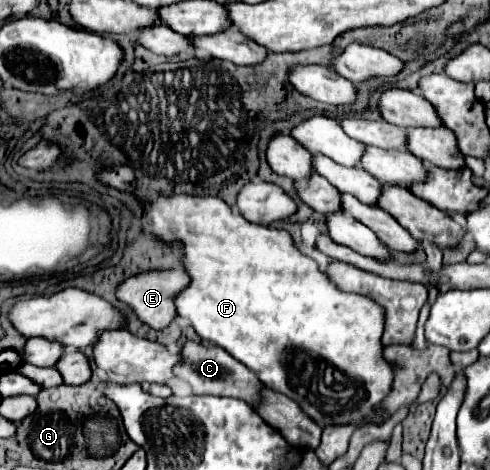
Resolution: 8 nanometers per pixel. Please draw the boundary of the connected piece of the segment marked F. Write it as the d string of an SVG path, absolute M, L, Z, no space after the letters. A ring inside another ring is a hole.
M159 194L155 202L145 202L143 216L141 216L141 230L147 236L155 236L165 246L171 246L171 248L179 246L183 250L181 266L189 274L189 286L185 286L175 296L175 308L177 308L179 316L189 318L191 326L195 328L195 332L199 334L201 340L205 340L209 344L217 344L223 350L227 350L233 358L237 358L239 362L249 366L249 370L253 370L257 374L257 378L267 388L293 398L303 408L303 412L309 414L319 424L359 424L361 420L369 420L369 422L377 422L377 424L385 422L385 416L377 418L373 414L373 406L379 404L389 394L391 382L393 382L393 368L381 356L381 336L383 336L383 318L381 318L383 310L381 310L381 306L377 306L371 298L337 290L337 286L319 270L317 262L303 256L293 246L293 238L285 230L253 224L253 222L245 220L239 212L235 214L235 210L229 204L221 202L221 198L199 198L195 194L169 194L169 196Z

